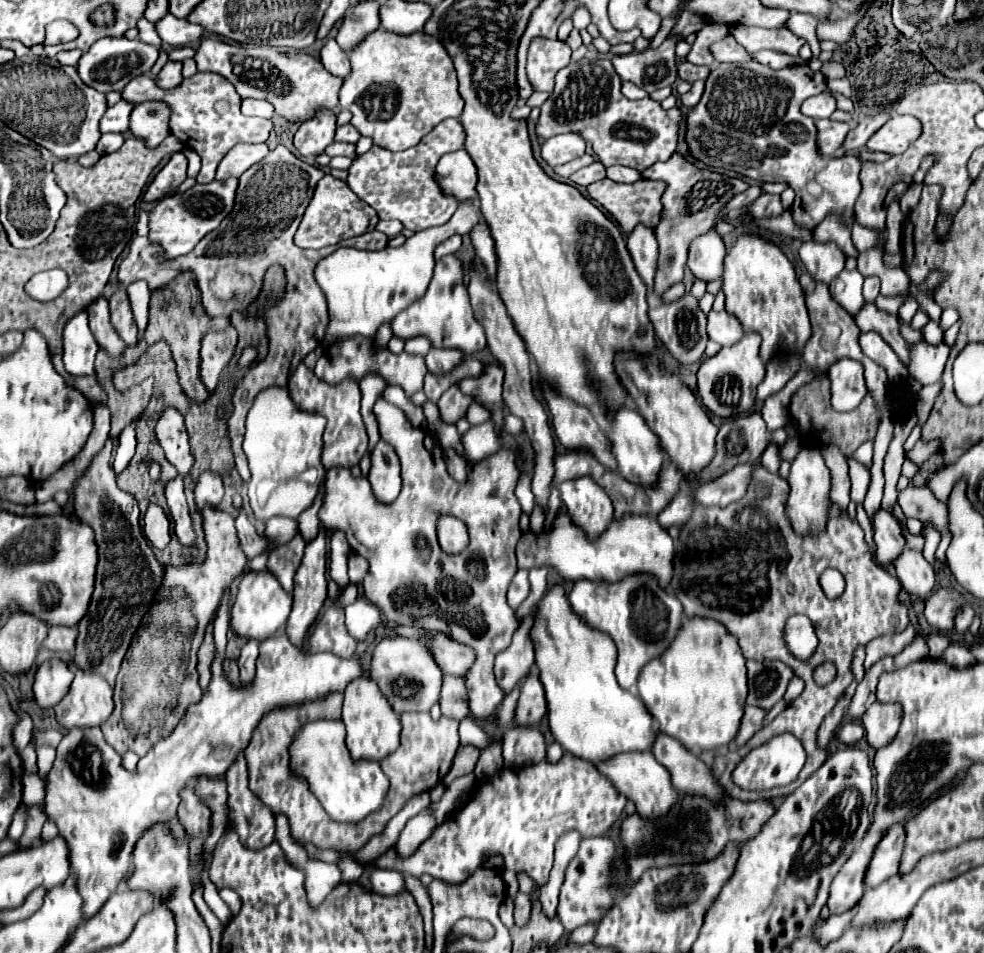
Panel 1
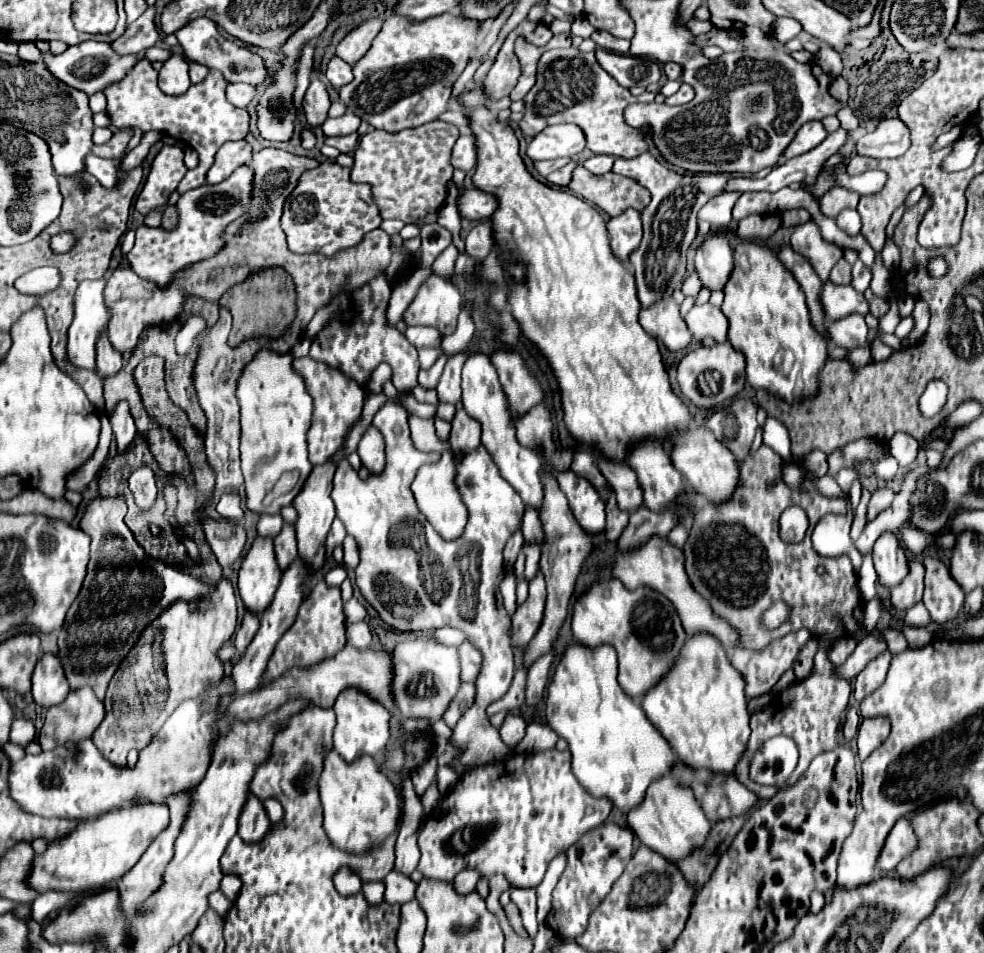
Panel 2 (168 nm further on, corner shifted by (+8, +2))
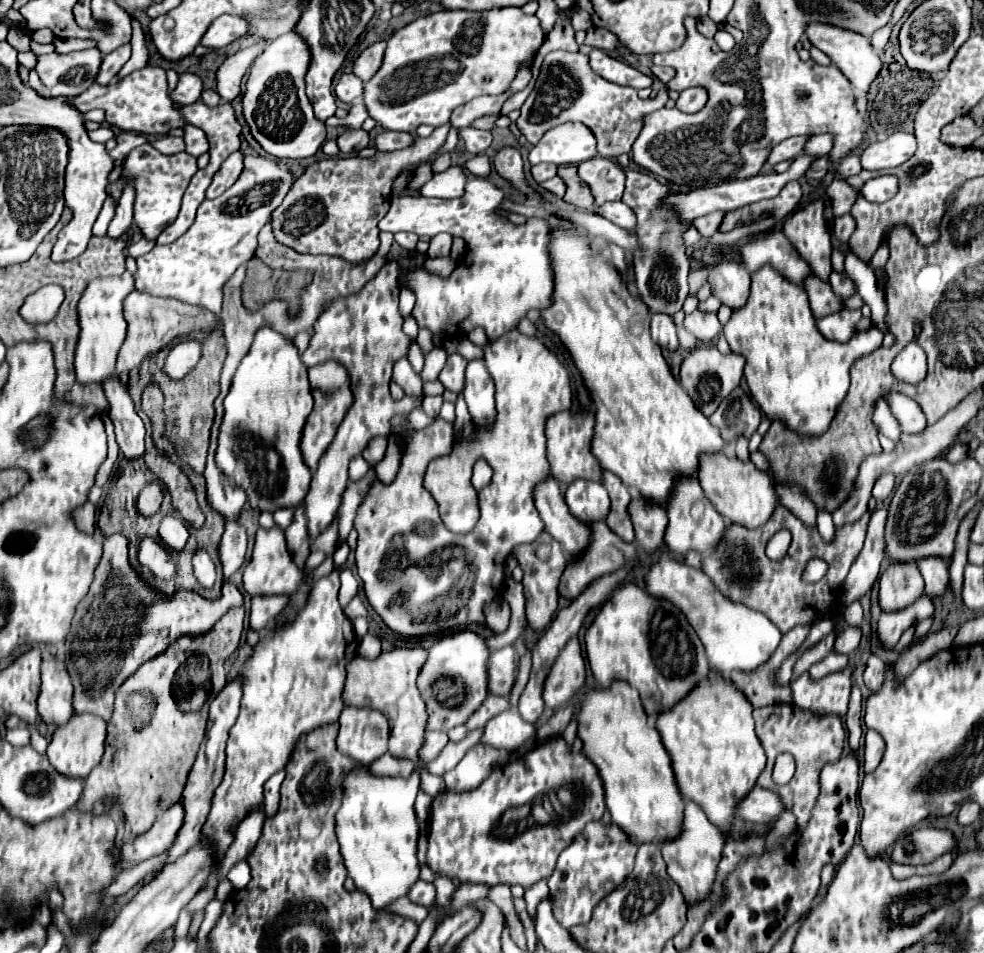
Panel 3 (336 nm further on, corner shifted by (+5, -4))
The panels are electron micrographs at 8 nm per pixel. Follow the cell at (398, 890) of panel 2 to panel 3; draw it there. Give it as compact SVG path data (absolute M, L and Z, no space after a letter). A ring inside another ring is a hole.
M418 881L418 883L414 883L414 885L410 887L410 891L408 891L408 895L406 895L406 897L408 897L412 903L416 903L416 905L430 907L430 905L432 905L434 895L436 895L436 891L434 891L432 883Z

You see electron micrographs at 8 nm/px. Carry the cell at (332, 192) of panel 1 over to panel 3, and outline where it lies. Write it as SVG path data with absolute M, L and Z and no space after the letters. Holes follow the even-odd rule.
M450 123L440 125L430 137L418 137L414 147L376 155L374 161L360 157L326 157L316 161L304 175L300 175L300 179L296 179L282 205L274 209L272 229L276 239L298 253L330 255L348 263L362 263L374 257L380 245L378 221L390 207L388 193L392 179L402 167L418 163L440 149L446 141L448 129Z

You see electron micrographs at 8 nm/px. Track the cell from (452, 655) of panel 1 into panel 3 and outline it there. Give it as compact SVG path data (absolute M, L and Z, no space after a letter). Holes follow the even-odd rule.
M512 645L492 651L488 665L486 665L486 675L488 675L488 693L494 695L510 695L510 689L516 679L516 651Z

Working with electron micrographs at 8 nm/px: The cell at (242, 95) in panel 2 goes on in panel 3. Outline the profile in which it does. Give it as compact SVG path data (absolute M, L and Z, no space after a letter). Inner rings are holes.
M256 43L254 47L248 47L244 51L238 51L236 55L228 57L218 73L216 73L216 79L218 79L218 93L224 101L232 103L238 95L240 95L240 83L242 83L242 75L246 73L246 69L250 67L250 63L260 55L262 51L262 45Z

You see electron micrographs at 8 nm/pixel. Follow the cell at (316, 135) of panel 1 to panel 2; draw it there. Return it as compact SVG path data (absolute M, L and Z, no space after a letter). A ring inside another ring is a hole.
M317 75L311 79L311 85L305 91L301 105L303 105L303 111L307 115L307 123L323 125L323 121L327 119L327 111L329 111L331 101L329 101L329 95L327 95L325 83Z

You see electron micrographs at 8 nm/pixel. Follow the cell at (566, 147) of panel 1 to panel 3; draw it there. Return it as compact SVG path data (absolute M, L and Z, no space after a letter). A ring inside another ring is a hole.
M564 123L550 129L538 145L532 147L528 161L530 165L554 163L554 165L580 165L596 157L596 139L582 123Z

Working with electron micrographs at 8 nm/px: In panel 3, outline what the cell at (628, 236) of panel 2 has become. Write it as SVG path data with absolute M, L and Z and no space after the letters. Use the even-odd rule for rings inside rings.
M616 201L616 203L606 203L604 207L596 209L596 213L600 213L602 217L606 217L608 221L612 221L614 225L626 229L626 231L634 231L636 229L636 215L634 211L622 203L622 201Z

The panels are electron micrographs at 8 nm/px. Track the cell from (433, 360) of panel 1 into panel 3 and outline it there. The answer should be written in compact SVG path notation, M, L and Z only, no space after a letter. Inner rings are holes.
M420 329L418 337L416 337L416 343L420 345L422 353L424 353L424 355L428 355L428 353L432 351L432 333L430 333L428 329Z

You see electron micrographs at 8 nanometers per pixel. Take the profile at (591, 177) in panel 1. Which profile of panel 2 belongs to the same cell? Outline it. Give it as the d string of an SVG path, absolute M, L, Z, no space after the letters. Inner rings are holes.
M575 161L567 163L565 167L561 167L561 169L553 171L551 175L547 175L547 181L549 181L549 183L553 183L553 185L559 185L559 187L567 187L567 185L569 185L567 181L571 179L571 173L573 173L573 169L575 169L577 165L581 165L581 163L575 163Z

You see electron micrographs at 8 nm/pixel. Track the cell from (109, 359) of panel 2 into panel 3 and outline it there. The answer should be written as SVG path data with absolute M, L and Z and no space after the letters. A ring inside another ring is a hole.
M116 373L104 379L104 393L110 401L110 419L116 427L116 441L126 459L144 455L144 421L138 417L136 407L128 395L128 385Z

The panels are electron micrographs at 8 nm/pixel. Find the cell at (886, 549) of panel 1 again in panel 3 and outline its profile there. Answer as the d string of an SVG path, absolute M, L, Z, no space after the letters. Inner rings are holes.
M890 563L880 577L880 607L882 611L898 611L908 607L912 599L924 593L924 579L916 563Z

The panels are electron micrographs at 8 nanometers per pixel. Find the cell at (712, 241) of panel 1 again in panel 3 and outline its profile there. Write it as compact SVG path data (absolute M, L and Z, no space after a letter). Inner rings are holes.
M722 259L710 269L708 283L712 287L712 295L716 295L724 305L736 309L744 299L748 299L750 273L744 265Z

